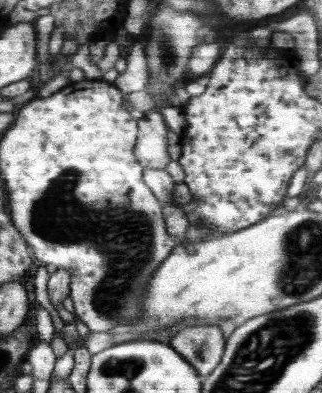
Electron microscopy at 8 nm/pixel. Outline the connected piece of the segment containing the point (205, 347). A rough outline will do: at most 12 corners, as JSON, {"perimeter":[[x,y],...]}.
{"perimeter":[[186,326],[178,348],[202,376],[220,364],[227,342],[220,326]]}

